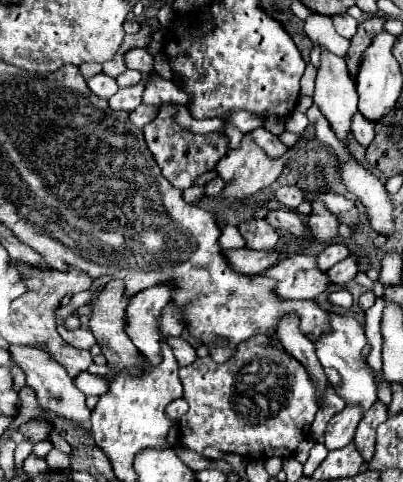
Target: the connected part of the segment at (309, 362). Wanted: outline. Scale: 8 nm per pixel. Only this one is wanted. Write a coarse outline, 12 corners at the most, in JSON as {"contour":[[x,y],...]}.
{"contour":[[293,314],[281,318],[277,338],[317,382],[319,404],[327,378],[313,342],[301,334]]}

